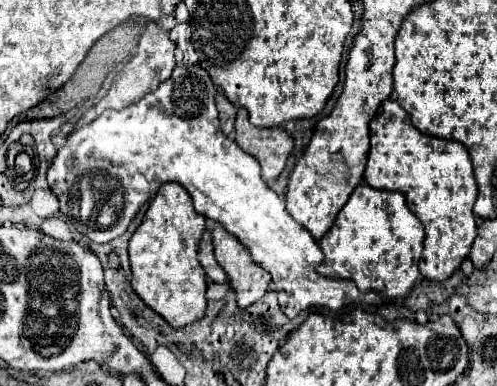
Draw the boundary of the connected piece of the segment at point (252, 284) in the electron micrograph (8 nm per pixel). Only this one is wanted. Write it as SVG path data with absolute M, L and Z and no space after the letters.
M218 223L212 231L212 243L216 261L226 271L228 281L236 291L238 307L246 309L248 305L256 303L268 291L270 273L254 265L248 249L244 249L244 245L236 241L236 237L232 239L232 235L226 233Z

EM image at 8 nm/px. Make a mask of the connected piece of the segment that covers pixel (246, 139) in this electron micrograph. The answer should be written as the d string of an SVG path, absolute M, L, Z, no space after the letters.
M242 107L238 109L234 129L236 129L236 143L246 153L256 157L258 163L262 165L262 179L276 181L286 167L288 153L294 147L292 137L282 127L272 129L254 127L248 121L248 113Z

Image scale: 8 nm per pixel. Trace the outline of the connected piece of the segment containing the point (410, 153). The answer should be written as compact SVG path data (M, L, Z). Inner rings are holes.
M386 99L370 123L370 153L364 179L374 189L404 193L410 209L418 215L426 231L420 259L422 277L430 281L448 279L470 255L476 237L472 205L478 187L464 145L420 133L410 123L408 113L394 99Z

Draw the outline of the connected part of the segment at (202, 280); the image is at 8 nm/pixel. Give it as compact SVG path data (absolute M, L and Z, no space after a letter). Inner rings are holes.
M164 183L150 201L144 221L128 241L132 289L176 329L192 325L206 311L206 273L196 257L204 227L206 219L196 215L188 191L182 185Z

